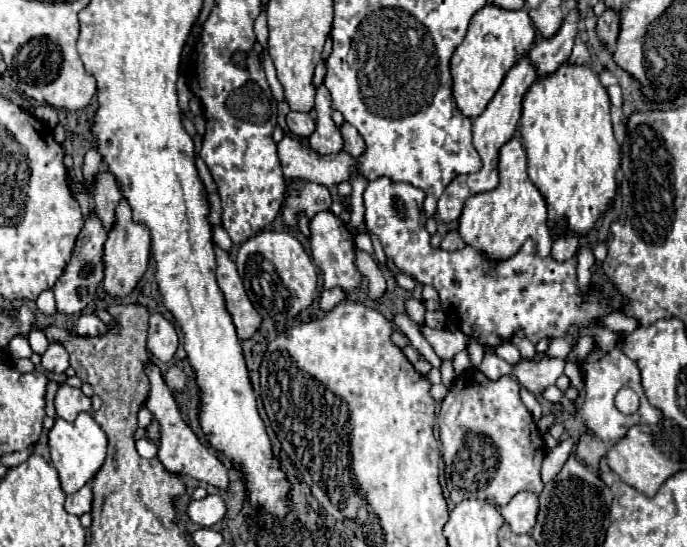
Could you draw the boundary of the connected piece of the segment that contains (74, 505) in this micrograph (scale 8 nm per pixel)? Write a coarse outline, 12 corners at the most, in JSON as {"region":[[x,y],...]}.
{"region":[[90,486],[66,496],[66,512],[74,516],[92,510]]}

